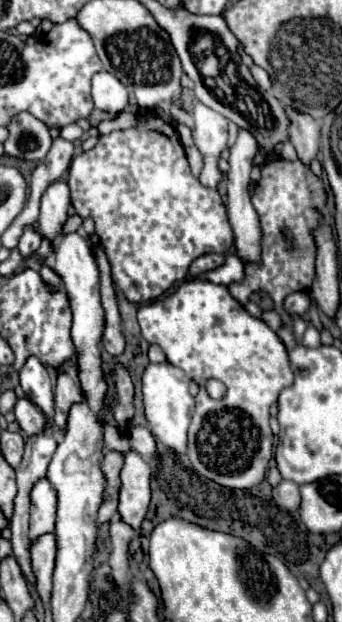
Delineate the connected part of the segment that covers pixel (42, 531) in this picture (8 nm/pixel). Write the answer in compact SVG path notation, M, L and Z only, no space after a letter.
M40 479L32 489L32 505L30 505L30 543L38 537L54 531L56 521L56 493L48 479Z

